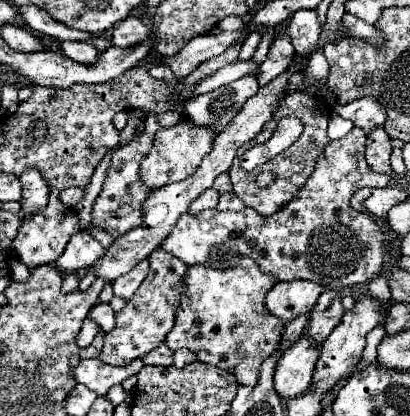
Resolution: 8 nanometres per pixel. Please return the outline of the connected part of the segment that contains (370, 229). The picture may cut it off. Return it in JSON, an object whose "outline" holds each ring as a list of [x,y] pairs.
{"outline":[[[353,127],[345,137],[331,141],[321,157],[317,159],[313,175],[305,181],[303,189],[279,211],[275,217],[263,219],[253,209],[245,207],[243,211],[201,211],[197,215],[183,213],[179,217],[173,231],[167,235],[167,239],[161,243],[161,247],[175,255],[177,259],[185,261],[187,265],[225,265],[223,257],[211,257],[211,247],[221,245],[227,247],[227,253],[235,255],[247,255],[257,261],[257,265],[265,271],[277,277],[279,281],[295,281],[295,279],[307,279],[313,283],[323,285],[325,289],[341,289],[347,285],[359,285],[369,279],[373,279],[377,273],[383,271],[383,265],[389,261],[389,237],[385,235],[383,227],[375,223],[367,213],[353,211],[349,207],[349,199],[353,193],[361,187],[387,187],[391,177],[379,175],[369,169],[365,161],[365,139],[367,135],[363,129]]]}

